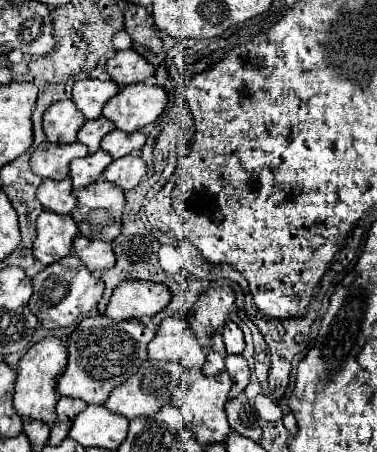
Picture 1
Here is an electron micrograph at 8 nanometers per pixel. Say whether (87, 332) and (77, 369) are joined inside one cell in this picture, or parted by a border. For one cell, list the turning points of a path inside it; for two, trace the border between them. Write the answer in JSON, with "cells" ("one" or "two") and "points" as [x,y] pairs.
{"cells":"one","points":[[81,351]]}

